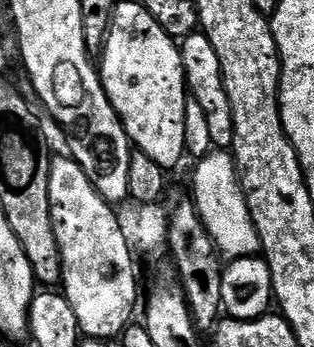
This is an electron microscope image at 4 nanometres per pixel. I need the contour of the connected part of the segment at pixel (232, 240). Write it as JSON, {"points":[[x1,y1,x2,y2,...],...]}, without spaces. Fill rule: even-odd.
{"points":[[211,152,197,159,194,170,194,195,192,201,202,217,204,228,210,233,218,253,223,259,252,258,259,253,258,233,252,224,248,204,242,195,238,172,233,157,226,152]]}

